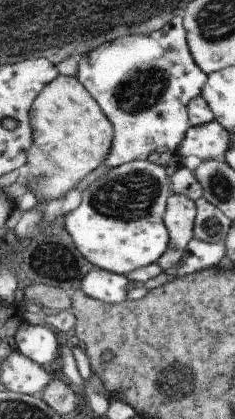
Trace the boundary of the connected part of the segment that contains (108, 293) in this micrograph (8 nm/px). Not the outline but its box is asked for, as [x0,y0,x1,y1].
[81,267,133,303]

